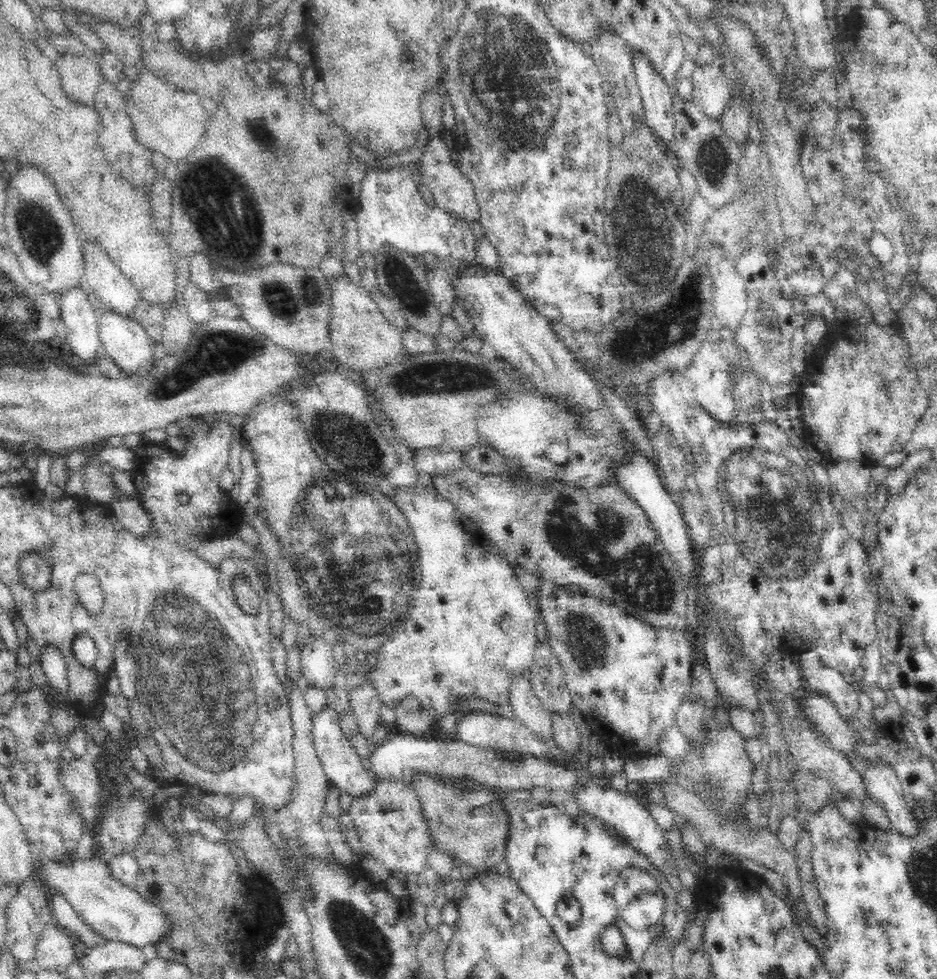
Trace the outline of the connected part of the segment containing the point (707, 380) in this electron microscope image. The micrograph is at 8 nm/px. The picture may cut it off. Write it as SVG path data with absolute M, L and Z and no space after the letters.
M706 342L695 356L692 366L688 366L688 370L684 372L686 380L689 382L695 392L697 402L701 404L710 418L716 422L721 422L724 426L732 426L736 418L736 408L734 408L734 398L732 390L734 390L734 378L732 378L732 369L724 354L720 354L720 348L716 344L708 344Z

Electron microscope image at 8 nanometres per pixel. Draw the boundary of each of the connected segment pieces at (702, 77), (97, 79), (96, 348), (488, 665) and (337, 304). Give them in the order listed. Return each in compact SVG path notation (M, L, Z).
M709 63L708 65L696 67L690 79L694 86L692 101L694 107L699 108L708 119L719 120L720 116L724 114L725 108L730 106L731 91L730 82L724 76L724 72L718 63Z
M82 56L60 58L56 64L66 95L81 104L94 104L100 86L106 81L102 70Z
M87 288L70 290L58 297L62 322L65 324L65 337L72 352L88 364L98 362L104 353L99 340L99 325L96 312L92 310L91 295Z
M418 484L417 487L414 488L414 492L408 492L408 490L404 488L397 488L393 500L396 502L396 505L408 515L410 525L412 525L412 529L414 529L416 543L420 546L422 586L412 592L412 594L414 594L412 604L407 602L406 606L416 608L416 602L418 602L422 608L416 608L416 610L412 610L412 612L406 611L400 623L390 632L390 640L388 640L388 642L382 646L382 650L378 652L377 663L372 670L365 674L364 681L370 683L370 687L376 690L377 697L380 699L381 704L390 706L390 708L395 708L395 706L400 704L400 700L404 700L410 696L417 698L417 701L423 706L423 709L426 710L433 721L450 716L452 712L454 713L456 709L458 709L458 704L460 704L462 700L470 700L470 698L489 700L492 705L496 706L508 704L508 684L510 684L508 683L508 678L510 678L512 672L516 672L518 676L518 674L527 674L531 668L530 666L533 663L536 648L538 648L536 625L537 621L540 619L540 614L537 610L530 606L527 595L516 577L514 567L510 565L506 557L502 556L498 549L496 549L496 546L491 543L488 536L484 534L482 526L466 513L458 510L447 498L440 496L434 487Z
M347 275L328 278L332 287L332 326L330 336L335 362L358 372L372 372L388 364L410 358L402 342L402 329L390 325L369 292L350 281Z

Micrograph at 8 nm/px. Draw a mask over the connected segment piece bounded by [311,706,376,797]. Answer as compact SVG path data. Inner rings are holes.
M328 706L314 713L311 720L311 739L332 786L336 787L340 792L348 792L353 797L359 797L372 790L376 780L373 777L373 772L366 770L362 766L361 758L354 750L352 742L342 732L338 716L339 714Z

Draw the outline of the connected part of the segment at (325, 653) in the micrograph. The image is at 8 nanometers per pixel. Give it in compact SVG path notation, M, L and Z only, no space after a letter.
M308 638L304 648L299 651L301 653L302 682L322 690L330 690L330 687L334 687L332 680L336 676L336 668L334 668L334 660L330 656L328 643L320 640L320 638Z

